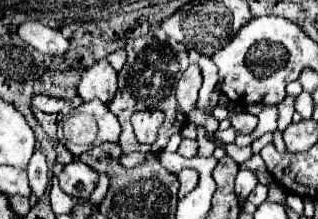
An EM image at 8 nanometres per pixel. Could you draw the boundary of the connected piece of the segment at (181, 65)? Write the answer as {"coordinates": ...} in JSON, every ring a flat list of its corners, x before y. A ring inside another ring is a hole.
{"coordinates":[[140,36,140,38,128,40,126,52,128,52,128,60,124,68,118,72,118,92,114,100,108,104,108,108,118,116,122,124,122,136,118,144,122,146,124,154,136,151,160,152,168,144,168,138,180,130,180,112,174,110,174,82,180,80,180,76,190,64,188,54,174,52,166,42,160,42,154,36],[138,110,162,110,166,114,166,120,158,130,158,140,152,145,138,144,134,136,130,116]]}

